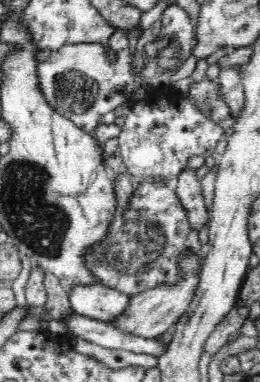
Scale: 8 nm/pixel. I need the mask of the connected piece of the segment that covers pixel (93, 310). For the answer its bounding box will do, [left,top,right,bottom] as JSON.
[68,282,130,323]

